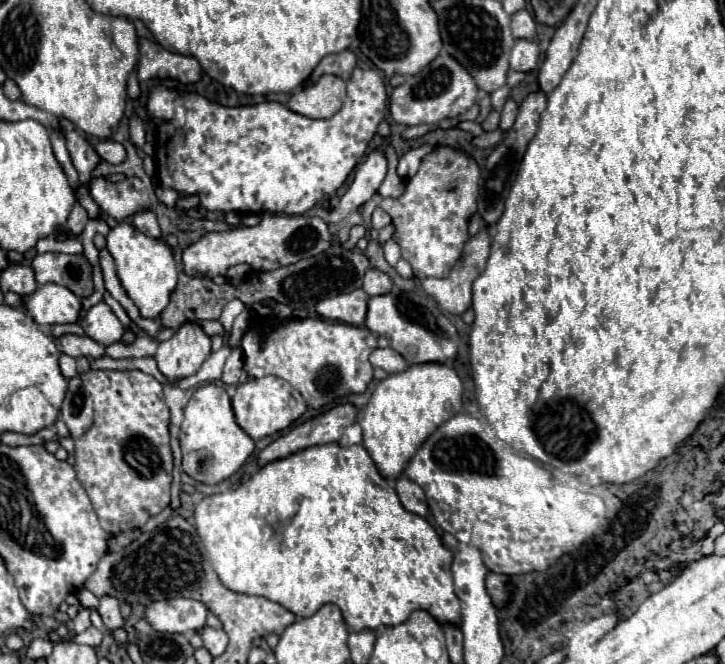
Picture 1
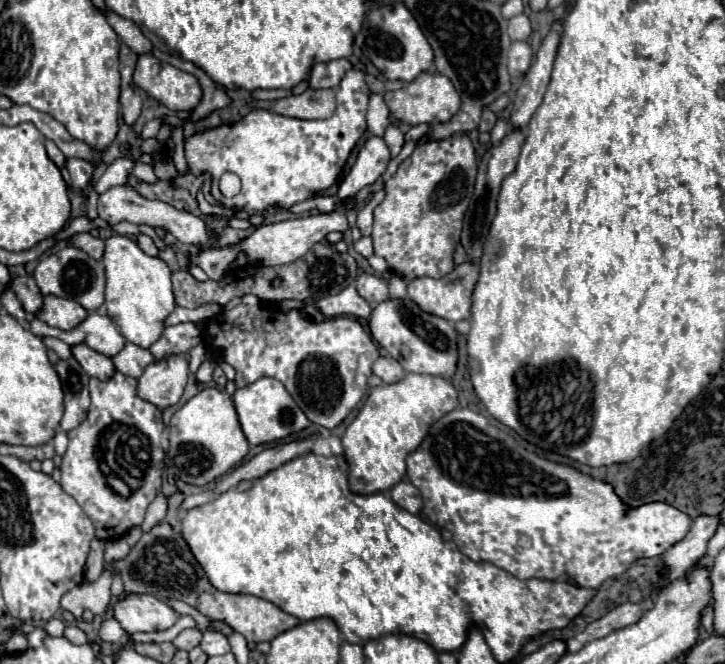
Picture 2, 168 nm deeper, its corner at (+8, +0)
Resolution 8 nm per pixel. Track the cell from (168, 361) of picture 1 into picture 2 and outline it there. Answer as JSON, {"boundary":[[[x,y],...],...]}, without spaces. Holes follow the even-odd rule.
{"boundary":[[[182,356],[164,358],[160,362],[150,364],[144,370],[144,374],[138,378],[136,394],[142,400],[164,410],[180,400],[186,386],[186,378],[188,378],[186,358]]]}

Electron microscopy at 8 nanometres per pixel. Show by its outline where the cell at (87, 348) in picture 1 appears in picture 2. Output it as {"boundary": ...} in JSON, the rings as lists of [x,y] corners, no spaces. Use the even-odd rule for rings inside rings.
{"boundary":[[[72,346],[72,356],[80,362],[84,372],[88,376],[92,376],[92,378],[108,380],[116,372],[116,368],[114,368],[114,364],[112,364],[112,360],[108,356],[98,354],[98,352],[90,350],[88,346]]]}

